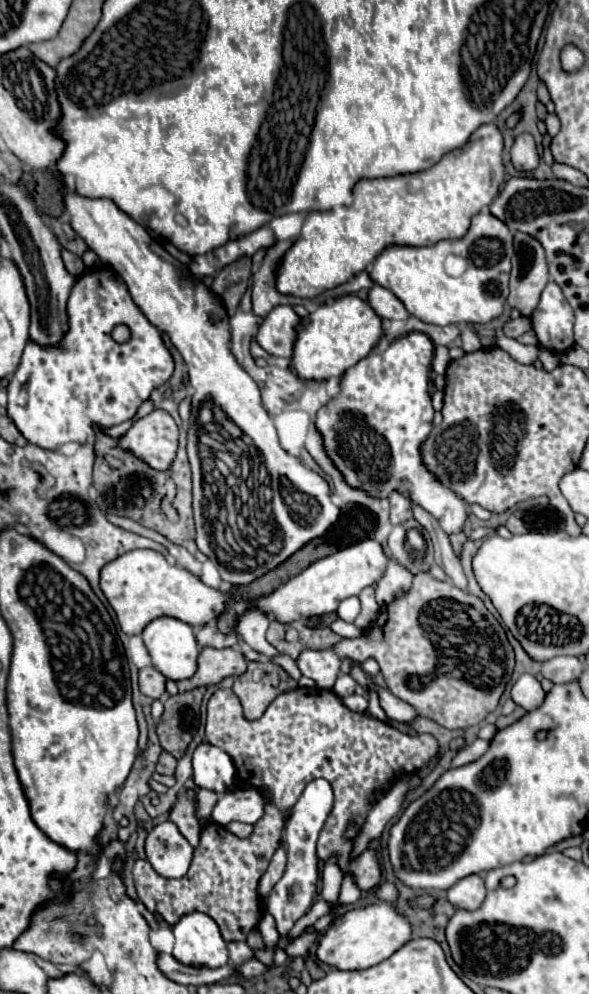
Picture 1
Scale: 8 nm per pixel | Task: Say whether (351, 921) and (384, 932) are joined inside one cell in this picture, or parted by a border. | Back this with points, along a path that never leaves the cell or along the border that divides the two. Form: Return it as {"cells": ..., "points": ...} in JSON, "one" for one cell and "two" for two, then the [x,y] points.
{"cells":"one","points":[[368,931]]}

